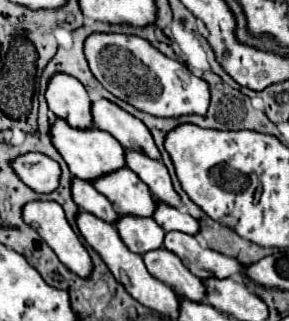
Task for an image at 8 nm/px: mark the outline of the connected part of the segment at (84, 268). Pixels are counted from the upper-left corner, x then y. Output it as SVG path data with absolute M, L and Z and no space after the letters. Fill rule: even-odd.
M57 202L27 204L27 208L23 208L23 220L47 242L47 246L71 272L81 278L91 276L91 256L69 226L63 208Z

